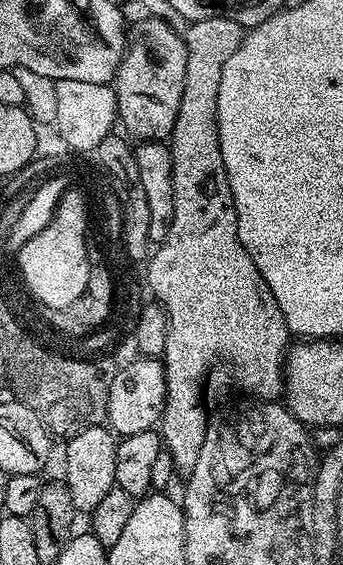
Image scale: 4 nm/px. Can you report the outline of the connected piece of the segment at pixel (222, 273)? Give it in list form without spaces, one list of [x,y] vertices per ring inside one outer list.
[[[225,17],[216,18],[215,22],[202,21],[187,26],[188,33],[183,34],[186,47],[186,83],[182,87],[182,103],[178,103],[178,119],[174,119],[174,131],[170,138],[172,150],[172,225],[168,229],[166,239],[155,246],[154,252],[147,258],[146,277],[148,273],[147,288],[152,288],[155,300],[164,309],[168,320],[168,334],[166,335],[166,347],[162,364],[166,375],[166,403],[164,413],[158,422],[158,432],[162,438],[163,448],[173,457],[173,467],[180,475],[187,475],[194,471],[194,463],[198,463],[198,455],[202,451],[202,443],[206,439],[210,428],[208,421],[208,393],[216,397],[219,393],[227,391],[231,385],[240,385],[244,393],[253,393],[253,398],[260,401],[279,402],[284,396],[284,366],[286,354],[290,348],[290,334],[286,327],[286,319],[282,319],[282,311],[278,311],[278,302],[274,295],[270,295],[270,287],[266,287],[266,279],[258,271],[258,267],[250,259],[250,255],[242,247],[238,227],[236,226],[236,208],[230,191],[230,179],[226,171],[226,163],[222,163],[222,147],[218,135],[218,83],[222,83],[222,67],[226,67],[226,59],[238,51],[242,40],[242,26],[233,21],[227,21]]]

